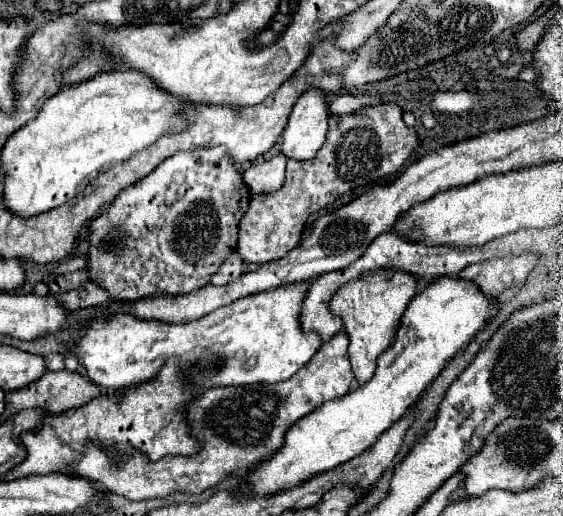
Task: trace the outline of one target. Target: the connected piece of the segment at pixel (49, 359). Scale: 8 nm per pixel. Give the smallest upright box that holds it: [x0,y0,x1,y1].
[44,353,64,371]

